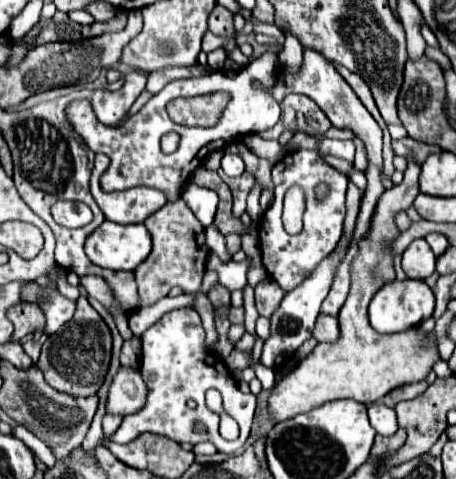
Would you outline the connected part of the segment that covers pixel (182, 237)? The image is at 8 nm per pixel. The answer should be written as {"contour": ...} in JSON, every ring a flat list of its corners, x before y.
{"contour":[[168,202,154,214,150,214,144,220,144,226,152,234,152,252,150,256,134,270,138,290,140,290,140,302,142,306,148,306,164,296,168,296,172,286,180,286,186,294,194,296,194,310,200,314,202,325,206,330,206,348,210,350,216,342,216,327,214,308,206,296,200,292,202,288,202,276,206,270,206,258,208,258,208,248,204,244,204,228,192,214,192,210,180,202]]}

